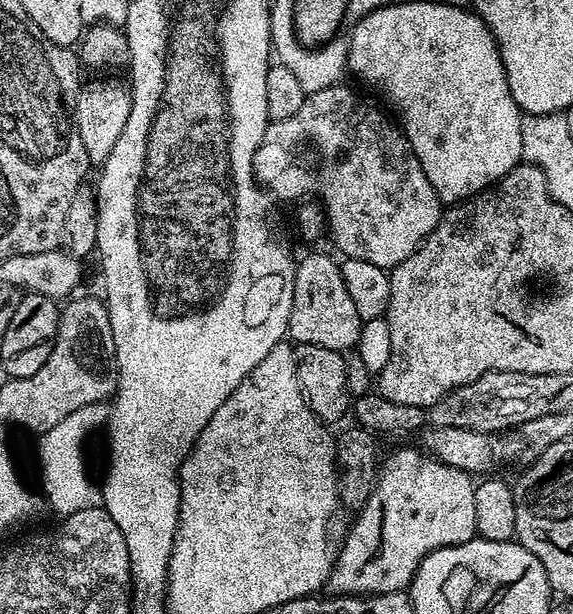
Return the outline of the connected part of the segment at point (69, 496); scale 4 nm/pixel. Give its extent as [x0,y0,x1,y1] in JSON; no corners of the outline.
[37,413,101,516]

